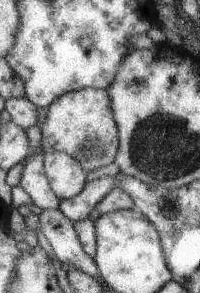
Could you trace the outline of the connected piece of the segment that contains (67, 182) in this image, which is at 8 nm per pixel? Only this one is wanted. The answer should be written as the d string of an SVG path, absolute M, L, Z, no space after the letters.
M45 152L44 171L52 191L60 201L80 195L88 182L79 161L66 152Z

